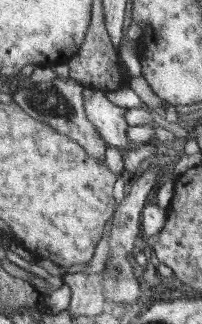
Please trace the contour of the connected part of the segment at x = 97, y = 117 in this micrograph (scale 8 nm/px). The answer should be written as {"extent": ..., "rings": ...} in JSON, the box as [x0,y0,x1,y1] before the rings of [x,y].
{"extent":[83,88,133,154],"rings":[[[92,88],[92,91],[89,100],[85,98],[83,102],[89,121],[103,137],[106,145],[109,144],[111,148],[116,148],[124,154],[133,146],[126,137],[128,126],[125,121],[125,112],[127,109],[114,105],[105,96],[106,91],[95,88]]]}

